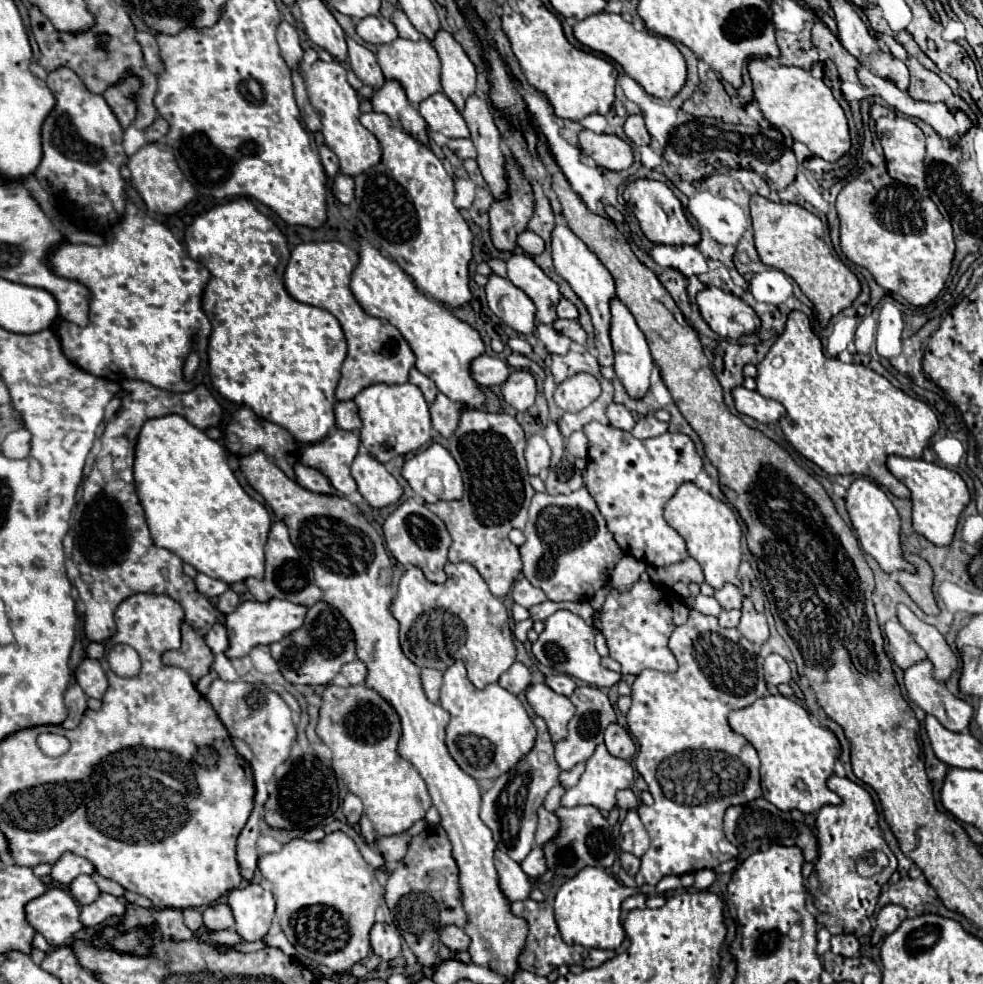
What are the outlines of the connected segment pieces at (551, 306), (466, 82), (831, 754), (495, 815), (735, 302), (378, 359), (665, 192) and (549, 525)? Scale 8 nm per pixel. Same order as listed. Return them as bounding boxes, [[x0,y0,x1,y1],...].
[[507,254,561,324],[431,30,477,110],[729,694,841,812],[481,716,559,862],[697,286,759,340],[285,242,415,400],[623,178,701,244],[519,486,623,602]]

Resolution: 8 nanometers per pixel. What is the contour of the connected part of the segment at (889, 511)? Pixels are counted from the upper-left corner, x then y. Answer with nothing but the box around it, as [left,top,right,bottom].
[847,478,915,572]

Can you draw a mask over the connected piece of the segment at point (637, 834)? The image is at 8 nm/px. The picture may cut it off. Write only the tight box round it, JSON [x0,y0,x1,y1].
[619,810,649,856]

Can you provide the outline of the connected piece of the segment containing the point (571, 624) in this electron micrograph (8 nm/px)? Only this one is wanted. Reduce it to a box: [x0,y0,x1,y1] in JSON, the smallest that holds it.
[533,610,621,688]

